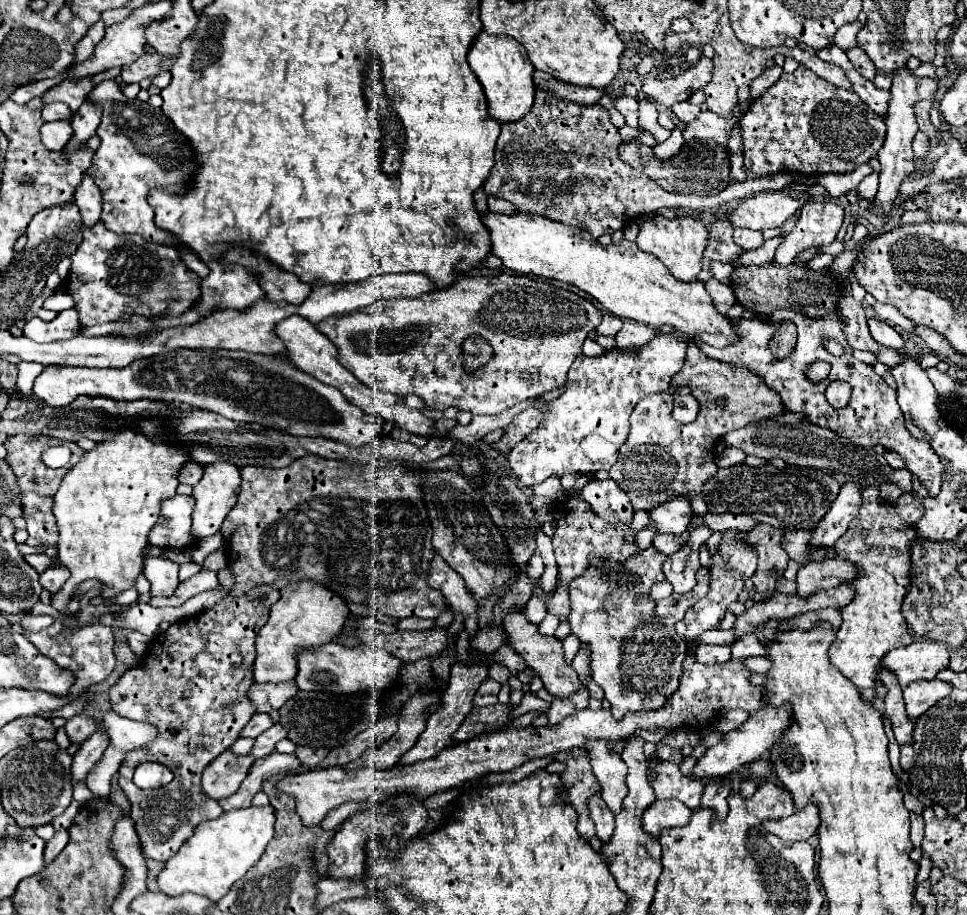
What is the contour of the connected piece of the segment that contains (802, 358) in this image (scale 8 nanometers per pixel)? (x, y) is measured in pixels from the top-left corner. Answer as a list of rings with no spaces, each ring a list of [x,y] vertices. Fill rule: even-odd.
[[[776,310],[768,322],[764,320],[746,320],[746,318],[734,318],[732,326],[738,326],[736,332],[740,334],[740,338],[726,348],[714,348],[708,346],[700,340],[696,340],[696,346],[702,348],[710,358],[716,358],[720,362],[730,362],[732,366],[744,366],[756,374],[760,374],[760,378],[780,394],[784,406],[790,412],[800,412],[806,414],[810,422],[822,426],[822,428],[830,428],[842,436],[846,436],[850,442],[854,442],[856,446],[864,446],[864,448],[874,448],[876,444],[882,444],[886,450],[894,450],[898,452],[904,460],[906,460],[906,468],[920,478],[922,486],[930,492],[930,496],[936,496],[940,492],[940,484],[942,484],[942,474],[944,474],[944,462],[934,454],[932,448],[928,448],[928,442],[924,440],[916,440],[908,434],[906,426],[904,426],[904,416],[898,408],[896,402],[896,390],[890,388],[876,372],[872,366],[854,360],[852,356],[852,348],[846,342],[844,330],[838,322],[838,318],[828,312],[820,318],[808,318],[800,312],[792,312],[792,310]],[[780,320],[790,320],[796,324],[798,328],[798,344],[794,348],[794,352],[786,358],[774,358],[770,348],[768,348],[768,340],[772,338],[772,328],[774,324],[778,324]],[[822,338],[836,338],[842,346],[844,346],[844,354],[842,356],[832,356],[822,348]],[[814,360],[826,360],[830,362],[832,370],[828,380],[820,382],[820,384],[812,384],[806,380],[804,370],[814,362]],[[834,380],[844,380],[852,386],[852,398],[844,408],[834,408],[828,404],[824,390],[828,388],[830,382]]]

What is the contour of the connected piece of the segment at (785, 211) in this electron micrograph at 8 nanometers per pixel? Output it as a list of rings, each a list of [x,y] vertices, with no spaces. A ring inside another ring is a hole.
[[[760,192],[738,202],[728,212],[728,220],[734,228],[762,232],[768,228],[780,228],[800,206],[802,202],[786,192]]]

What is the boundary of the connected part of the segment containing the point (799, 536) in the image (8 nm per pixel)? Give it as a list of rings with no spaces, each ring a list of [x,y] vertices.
[[[792,530],[786,532],[782,538],[782,546],[788,552],[792,560],[796,560],[800,566],[810,560],[820,562],[820,558],[836,558],[836,550],[832,548],[812,548],[810,546],[812,532],[810,530]]]

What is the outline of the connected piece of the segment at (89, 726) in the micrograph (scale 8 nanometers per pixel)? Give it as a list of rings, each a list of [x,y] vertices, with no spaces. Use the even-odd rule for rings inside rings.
[[[80,714],[80,716],[74,716],[72,720],[68,720],[66,724],[66,732],[70,736],[72,742],[78,742],[82,744],[90,734],[94,734],[98,730],[98,722],[92,718],[92,716],[86,716],[86,714]]]

